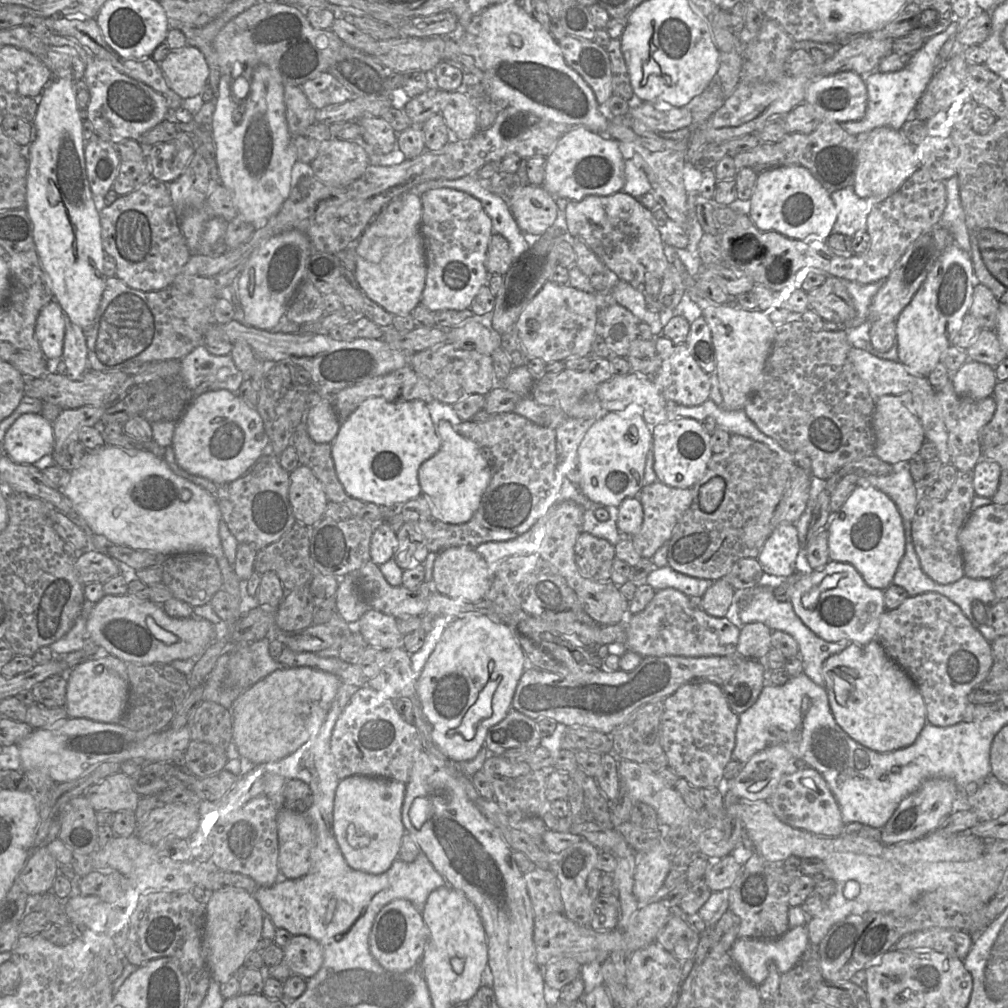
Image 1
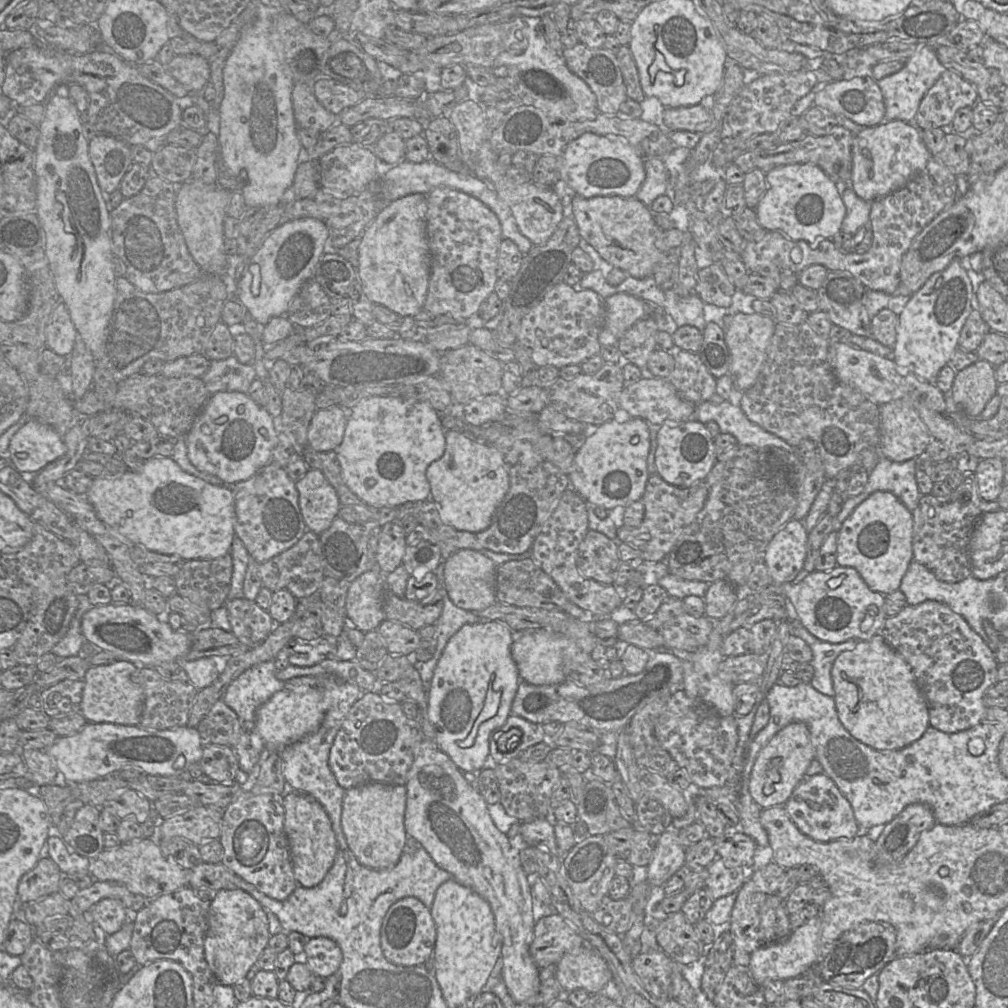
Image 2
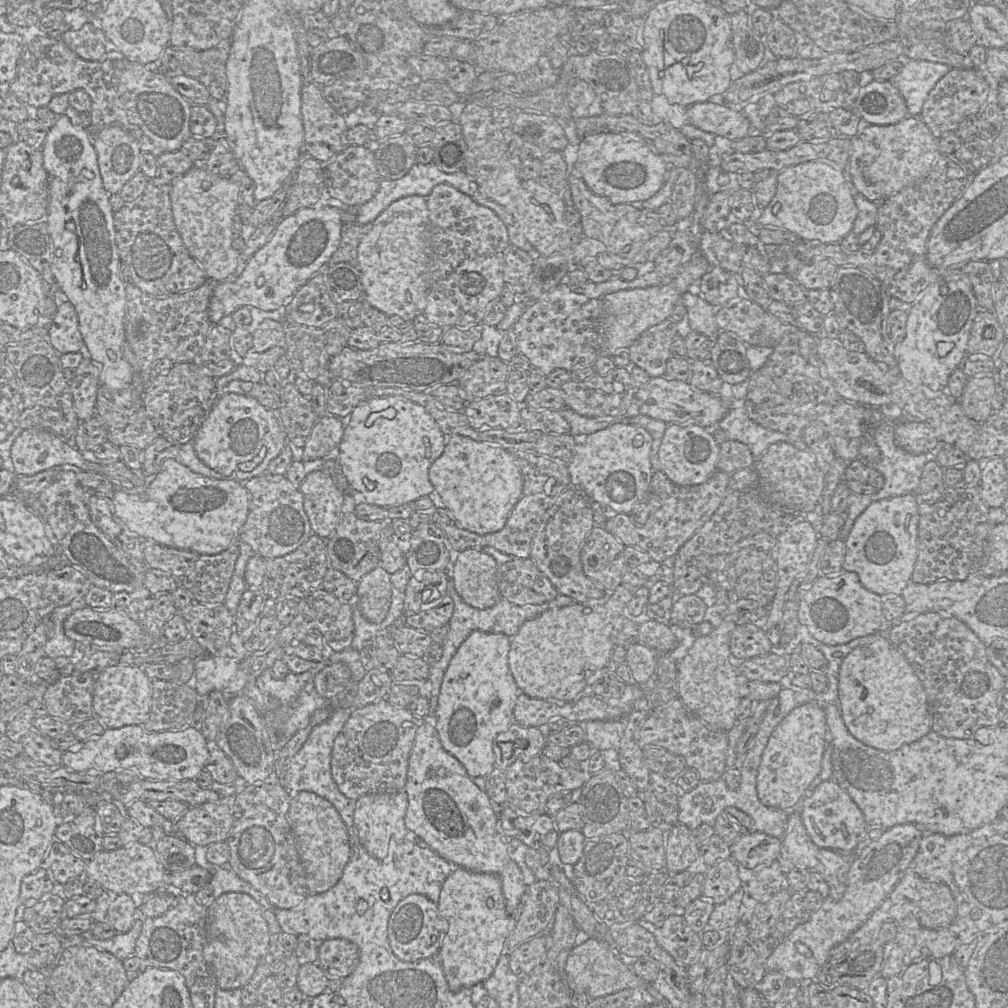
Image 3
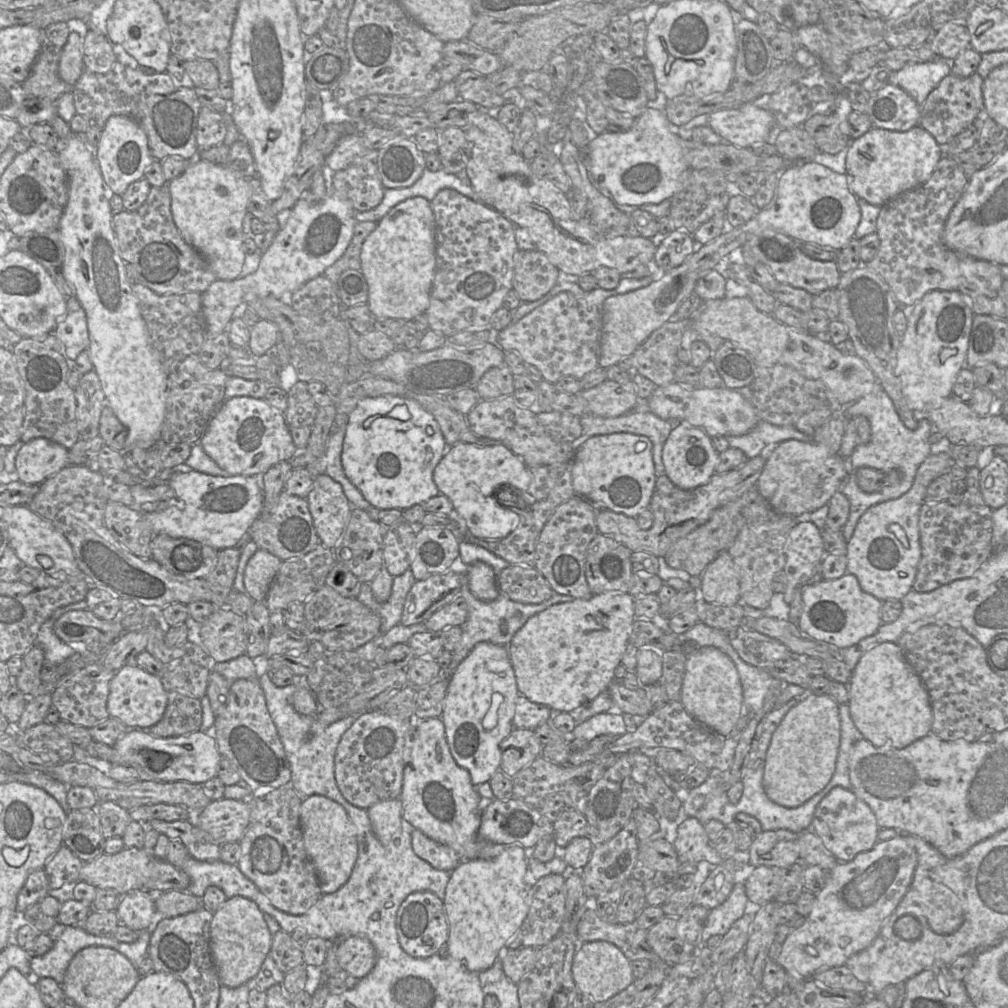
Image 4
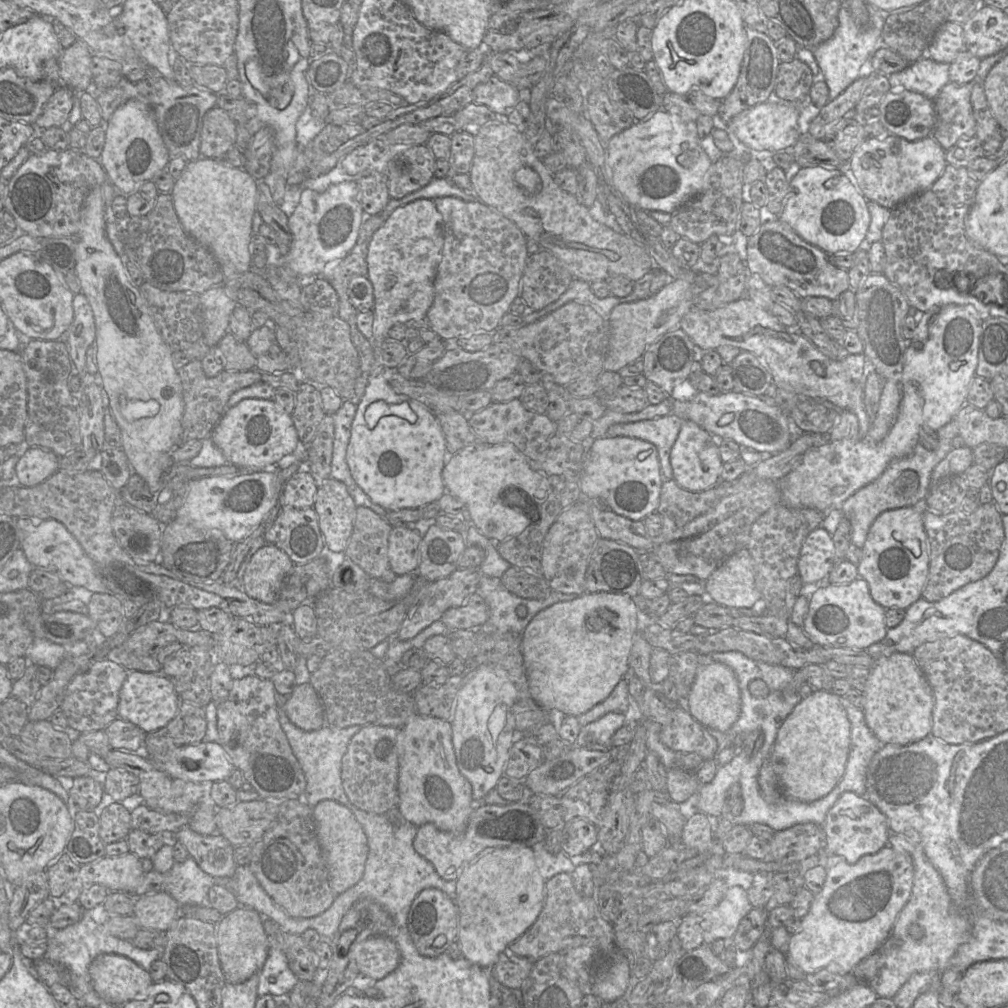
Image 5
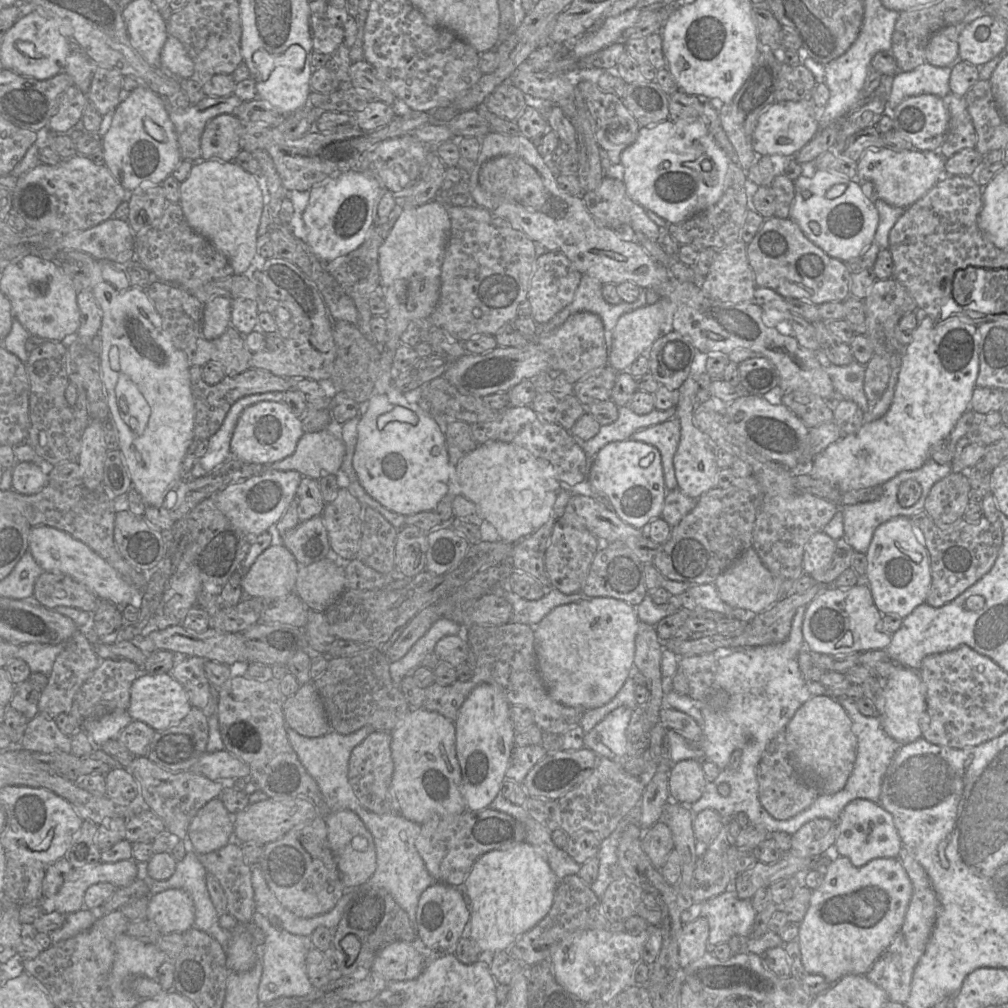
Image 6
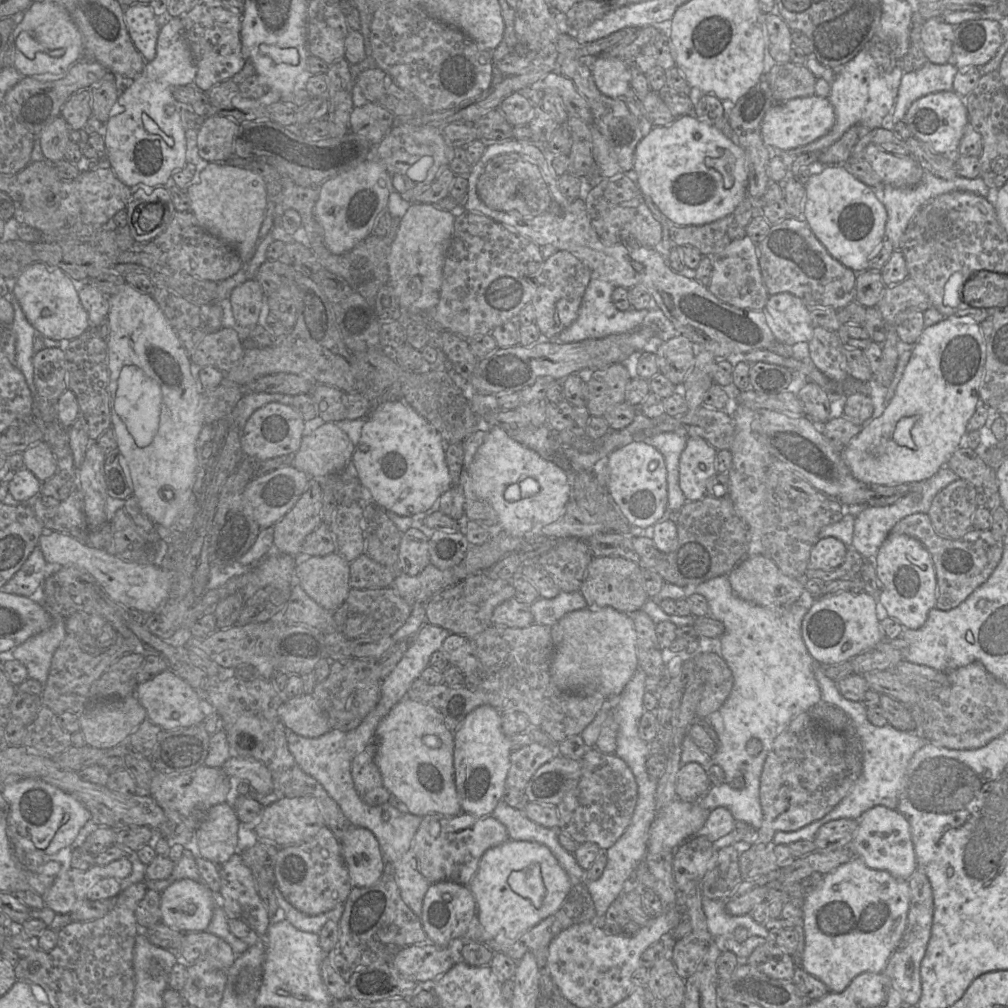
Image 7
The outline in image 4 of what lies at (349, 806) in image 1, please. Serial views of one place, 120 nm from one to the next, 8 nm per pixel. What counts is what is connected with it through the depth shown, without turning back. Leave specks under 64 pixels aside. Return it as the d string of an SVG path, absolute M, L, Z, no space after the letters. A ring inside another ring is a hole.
M400 798L378 802L367 809L372 830L383 845L388 845L392 835L402 830L402 802Z

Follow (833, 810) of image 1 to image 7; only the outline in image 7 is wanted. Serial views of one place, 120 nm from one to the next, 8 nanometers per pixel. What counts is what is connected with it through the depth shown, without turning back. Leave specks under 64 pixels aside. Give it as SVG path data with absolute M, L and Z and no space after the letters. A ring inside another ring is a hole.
M874 806L858 818L858 828L849 847L856 857L872 869L887 871L896 878L908 880L918 868L907 819L897 810L885 806Z

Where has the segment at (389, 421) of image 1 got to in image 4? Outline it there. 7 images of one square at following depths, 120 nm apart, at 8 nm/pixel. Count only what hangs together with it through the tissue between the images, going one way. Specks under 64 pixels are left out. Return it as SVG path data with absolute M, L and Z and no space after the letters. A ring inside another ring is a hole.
M406 395L365 397L348 415L341 463L363 497L380 509L407 509L440 493L433 472L446 442L434 416Z

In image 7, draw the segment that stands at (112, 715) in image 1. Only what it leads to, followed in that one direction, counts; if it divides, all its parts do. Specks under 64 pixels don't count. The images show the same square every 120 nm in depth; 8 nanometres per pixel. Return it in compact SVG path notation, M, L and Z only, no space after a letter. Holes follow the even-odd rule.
M164 670L153 679L137 685L135 690L141 705L147 712L147 718L164 730L187 728L202 723L206 717L206 708L197 692L181 677L171 670Z

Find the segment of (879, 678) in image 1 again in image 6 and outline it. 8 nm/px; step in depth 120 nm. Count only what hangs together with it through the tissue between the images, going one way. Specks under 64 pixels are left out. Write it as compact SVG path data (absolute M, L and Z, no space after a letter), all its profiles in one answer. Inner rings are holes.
M896 664L893 672L884 680L882 692L874 704L882 728L900 745L909 744L922 737L926 701L925 685L918 670Z

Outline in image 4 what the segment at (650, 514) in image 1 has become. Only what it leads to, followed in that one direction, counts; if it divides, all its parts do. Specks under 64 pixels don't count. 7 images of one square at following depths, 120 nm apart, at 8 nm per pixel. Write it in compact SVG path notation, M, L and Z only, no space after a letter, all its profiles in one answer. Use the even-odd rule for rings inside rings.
M766 446L760 456L748 459L744 464L733 470L713 474L707 484L695 489L681 489L673 484L666 475L658 476L649 504L649 508L654 515L653 524L649 529L641 529L634 517L604 510L597 512L595 515L598 532L612 537L632 552L643 551L658 558L664 558L679 539L707 522L717 508L737 500L746 491L756 487L766 459L775 446Z

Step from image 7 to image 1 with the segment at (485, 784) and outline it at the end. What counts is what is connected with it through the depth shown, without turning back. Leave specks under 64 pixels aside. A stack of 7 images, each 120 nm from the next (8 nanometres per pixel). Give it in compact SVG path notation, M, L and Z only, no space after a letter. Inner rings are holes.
M466 613L448 621L440 640L416 682L423 713L431 726L436 746L454 764L475 758L485 748L488 730L500 723L512 708L517 684L527 666L526 655L510 628L499 619L481 613ZM501 678L493 694L492 715L476 726L474 738L466 741L458 732L463 717L476 702L489 680Z

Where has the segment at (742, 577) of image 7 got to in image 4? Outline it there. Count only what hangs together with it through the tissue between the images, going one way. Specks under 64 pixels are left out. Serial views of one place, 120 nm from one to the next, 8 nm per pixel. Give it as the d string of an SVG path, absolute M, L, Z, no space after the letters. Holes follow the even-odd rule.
M727 551L720 553L700 575L702 600L731 606L740 601L740 581L734 562Z

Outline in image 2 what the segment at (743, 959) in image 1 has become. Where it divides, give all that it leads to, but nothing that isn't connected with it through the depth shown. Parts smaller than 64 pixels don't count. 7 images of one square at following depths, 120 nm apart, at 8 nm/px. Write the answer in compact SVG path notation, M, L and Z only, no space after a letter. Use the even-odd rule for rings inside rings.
M813 917L792 931L789 936L775 944L755 950L750 958L750 974L758 985L769 980L786 980L805 973L817 961L821 918Z

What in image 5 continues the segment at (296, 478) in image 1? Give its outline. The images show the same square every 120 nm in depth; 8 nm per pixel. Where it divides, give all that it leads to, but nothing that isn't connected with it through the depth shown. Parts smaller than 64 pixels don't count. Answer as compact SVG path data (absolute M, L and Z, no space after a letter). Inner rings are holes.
M332 477L315 494L313 509L324 544L334 553L343 554L353 532L357 505L346 485Z

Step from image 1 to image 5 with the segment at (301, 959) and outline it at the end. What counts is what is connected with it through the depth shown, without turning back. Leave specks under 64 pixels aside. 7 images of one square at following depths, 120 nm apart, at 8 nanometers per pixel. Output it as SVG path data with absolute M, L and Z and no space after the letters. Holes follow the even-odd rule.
M387 936L370 937L356 948L360 974L381 980L392 973L401 960L396 943Z

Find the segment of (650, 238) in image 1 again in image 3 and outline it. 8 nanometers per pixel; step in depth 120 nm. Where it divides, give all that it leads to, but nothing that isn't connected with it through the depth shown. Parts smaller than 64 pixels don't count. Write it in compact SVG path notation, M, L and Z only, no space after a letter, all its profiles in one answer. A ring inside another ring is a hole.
M569 174L568 185L581 216L584 235L599 240L608 251L617 255L626 254L631 249L640 249L651 238L652 235L640 224L640 209L629 203L613 204L607 197L593 193L576 175Z

